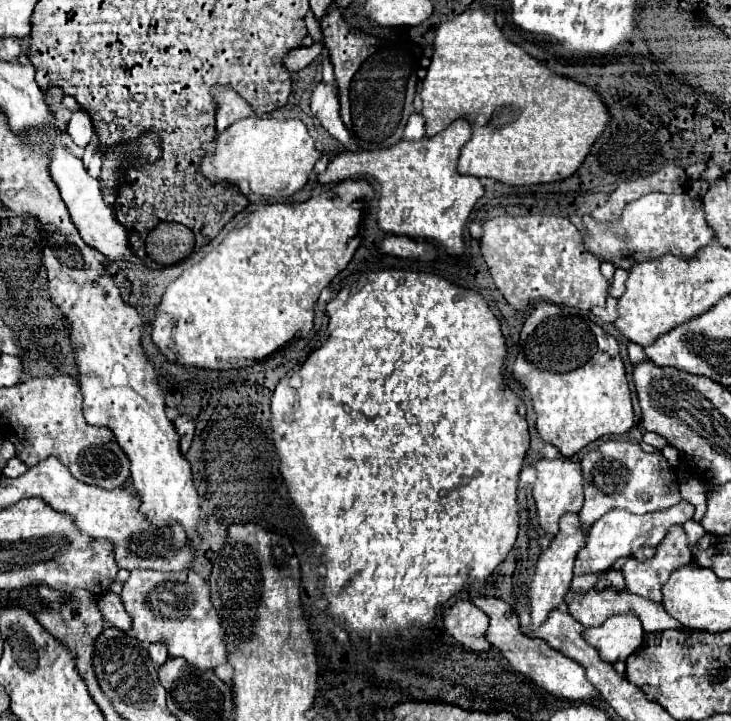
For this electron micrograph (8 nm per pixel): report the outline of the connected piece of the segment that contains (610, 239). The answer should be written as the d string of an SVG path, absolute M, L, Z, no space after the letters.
M649 193L635 201L631 201L621 217L611 223L599 223L591 215L583 215L583 245L589 253L599 257L599 261L609 261L617 269L631 269L633 265L663 257L665 253L679 255L683 259L691 259L699 253L703 245L715 241L715 231L705 219L703 201L689 197L689 193L681 195L665 195L665 193Z

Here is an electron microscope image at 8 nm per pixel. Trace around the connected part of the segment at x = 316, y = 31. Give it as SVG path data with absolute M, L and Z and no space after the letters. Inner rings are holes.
M311 11L305 15L305 25L307 25L307 31L309 31L309 35L313 37L313 41L321 41L321 27L319 27L319 23L313 19L313 13L311 13Z

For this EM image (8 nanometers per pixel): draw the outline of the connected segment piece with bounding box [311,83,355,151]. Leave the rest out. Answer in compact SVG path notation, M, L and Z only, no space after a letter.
M319 83L317 89L311 95L311 111L321 121L321 125L335 139L339 139L345 145L345 149L349 149L349 151L355 149L355 145L351 143L349 131L345 129L345 125L341 121L341 115L339 115L339 99L337 99L337 93L331 87L327 87L325 83Z

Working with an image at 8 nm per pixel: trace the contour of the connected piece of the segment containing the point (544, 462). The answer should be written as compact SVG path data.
M541 459L535 465L537 469L537 481L533 485L533 499L537 505L537 517L539 517L539 527L545 533L555 535L557 533L557 523L565 513L579 513L583 507L583 479L581 479L581 467L579 463L571 459Z

